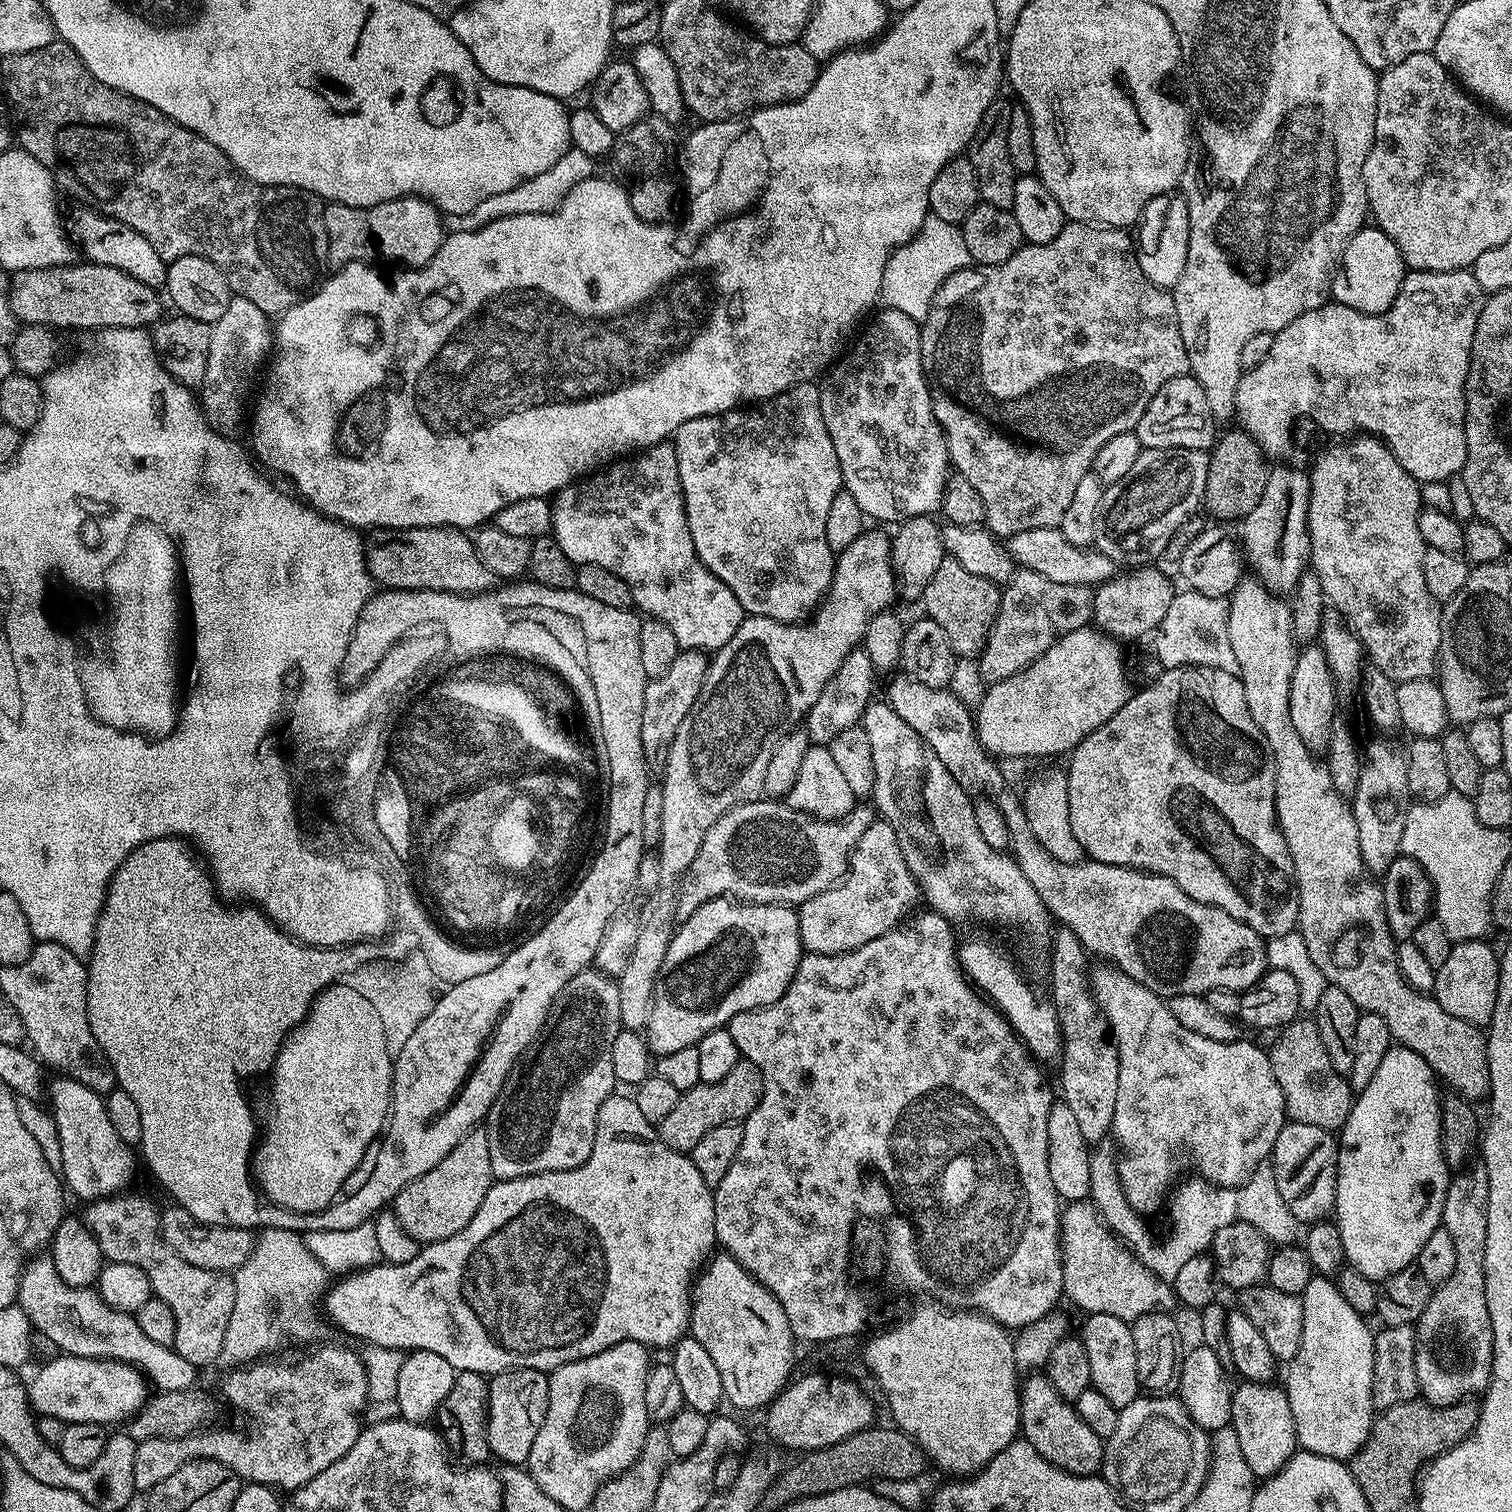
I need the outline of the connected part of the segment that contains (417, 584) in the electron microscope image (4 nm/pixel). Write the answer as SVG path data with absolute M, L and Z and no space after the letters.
M418 526L377 528L364 540L364 561L373 581L381 589L434 590L479 594L493 587L494 578L478 558L473 537L459 528Z

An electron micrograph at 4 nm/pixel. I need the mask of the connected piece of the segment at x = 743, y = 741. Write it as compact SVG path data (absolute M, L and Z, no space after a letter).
M865 530L836 556L832 584L811 619L783 624L774 618L748 616L738 626L734 638L730 638L730 642L711 657L698 702L694 702L694 706L690 706L690 714L682 718L682 726L678 726L678 734L668 748L664 763L662 834L658 845L658 884L661 889L677 887L678 878L683 876L690 862L694 862L694 854L698 854L698 846L702 846L706 830L710 830L722 814L739 804L761 799L766 766L770 758L774 758L776 747L797 731L799 724L796 723L799 720L801 723L814 702L818 702L818 694L822 694L826 682L836 676L844 659L861 647L866 626L878 613L889 611L893 607L892 599L897 599L897 596L889 533Z

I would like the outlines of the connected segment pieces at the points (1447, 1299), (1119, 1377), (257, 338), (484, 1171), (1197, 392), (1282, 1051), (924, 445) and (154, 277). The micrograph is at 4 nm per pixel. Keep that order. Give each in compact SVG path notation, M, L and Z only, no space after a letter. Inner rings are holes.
M1482 1166L1469 1167L1448 1181L1442 1226L1450 1230L1450 1238L1454 1238L1454 1274L1433 1291L1426 1310L1422 1310L1414 1325L1414 1366L1419 1395L1440 1408L1479 1397L1487 1392L1492 1377L1494 1334L1484 1289L1489 1198L1488 1172Z
M1091 1314L1084 1324L1082 1339L1086 1346L1086 1358L1090 1362L1092 1387L1107 1398L1115 1408L1125 1408L1141 1395L1138 1382L1138 1358L1134 1354L1134 1334L1129 1321L1113 1318L1110 1314Z
M233 296L222 318L212 323L210 362L206 362L206 378L198 389L198 404L204 413L204 420L218 434L229 438L239 437L240 403L247 398L256 371L263 366L264 359L266 364L273 348L274 328L270 317L258 310L254 302Z
M477 1126L434 1166L414 1182L410 1182L396 1195L394 1211L402 1230L421 1245L437 1244L440 1240L458 1234L478 1214L478 1206L486 1198L494 1183L490 1166L490 1142L487 1127Z
M1191 374L1170 378L1150 398L1150 406L1146 406L1146 414L1138 418L1138 426L1134 430L1140 439L1141 449L1145 448L1189 448L1190 450L1208 450L1218 439L1218 421L1206 402L1206 393Z
M1297 1018L1277 1036L1280 1037L1270 1047L1270 1066L1282 1090L1287 1119L1329 1130L1343 1128L1352 1109L1352 1085L1342 1073L1334 1070L1334 1066L1330 1066L1330 1058L1326 1055L1326 1046L1322 1046L1322 1034L1318 1034L1315 1019Z
M881 307L863 325L863 328L859 335L855 337L855 340L857 339L856 345L852 349L849 347L827 369L826 375L818 384L820 389L820 405L822 406L822 422L826 422L826 431L830 434L830 442L834 442L834 454L838 454L838 466L842 470L842 478L844 479L842 485L843 491L849 492L854 498L854 502L858 502L858 506L864 511L865 517L871 519L873 516L876 520L896 520L895 522L903 522L911 516L926 516L939 513L944 502L944 491L950 477L948 439L944 436L944 427L941 426L934 412L930 390L928 389L928 380L924 376L922 350L920 349L920 324L914 318L910 318L910 314L902 314L902 310Z
M84 210L81 213L76 220L77 237L75 236L75 239L78 241L79 251L81 248L88 255L85 257L91 263L122 270L130 278L138 278L138 282L155 290L163 289L167 285L168 264L158 254L158 250L154 250L154 246L150 246L150 242L146 242L146 238L138 234L138 230L130 230L126 222L118 222L98 212ZM78 239L80 239L80 244Z

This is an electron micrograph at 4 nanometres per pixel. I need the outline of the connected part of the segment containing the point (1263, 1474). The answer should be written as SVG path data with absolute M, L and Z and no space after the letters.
M1240 1382L1232 1394L1232 1419L1230 1426L1238 1434L1246 1466L1257 1478L1271 1478L1281 1472L1291 1456L1298 1451L1294 1414L1290 1410L1288 1394L1283 1387L1272 1384Z

